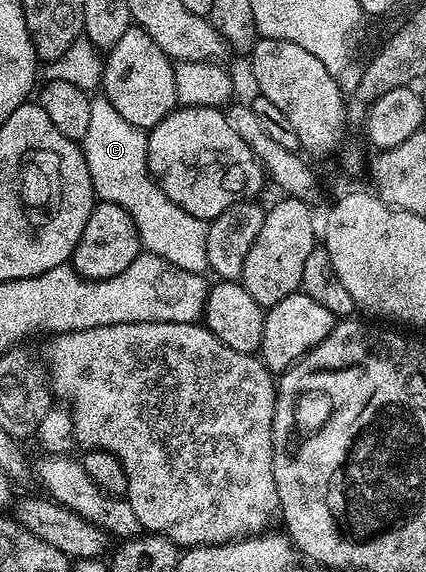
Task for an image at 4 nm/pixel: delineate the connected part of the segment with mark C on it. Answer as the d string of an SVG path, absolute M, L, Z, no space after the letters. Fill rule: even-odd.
M104 95L95 96L90 107L87 135L82 140L95 196L105 203L118 204L133 217L143 248L172 266L203 274L208 268L207 222L192 217L171 201L154 180L147 165L147 134L126 121Z

